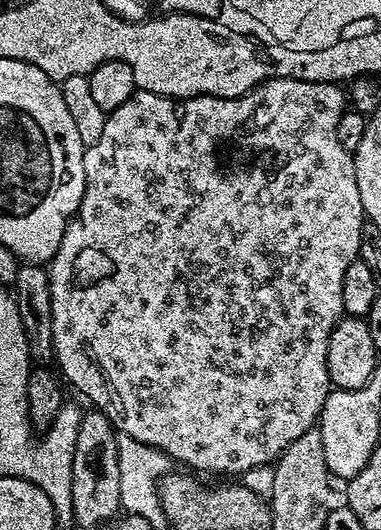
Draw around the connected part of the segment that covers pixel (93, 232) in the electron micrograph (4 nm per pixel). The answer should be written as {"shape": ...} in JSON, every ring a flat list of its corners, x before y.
{"shape":[[293,77,293,79,268,78,267,82,259,84,254,91,246,95,240,95,238,99,222,99,212,95,198,95,192,99,166,99,164,95,155,95,151,91,136,90,131,99,125,101,125,105,121,105,121,109,108,114,105,130,101,132,97,145,84,150,87,188,79,206,79,214,71,220,59,246,59,252,53,256,49,264,51,315,59,315,59,311,63,311,63,315,71,315,71,323,75,323,75,327,79,327,83,335,87,335,87,343,95,343,95,356,98,356,107,373,111,375,111,383,119,387,119,395,123,395,123,406,127,411,127,427,131,427,131,432,126,435,126,438,136,439,145,445,156,447,176,464,184,463,187,466,184,468,194,469,196,472,224,471,227,474,224,476,239,477,253,470,254,467,267,467,274,464,282,455,283,450,293,445,293,441,297,441,299,437,318,424,321,409,333,390,333,384,327,372,327,358,329,357,329,339,333,329,338,325,340,319,344,318,341,285,345,281,345,269,349,269,349,265,356,262,360,254,365,222,361,193,357,193,357,173,352,152,346,151,341,141,337,141,337,125,341,121,344,110,345,91,340,84,314,83,303,81,299,77]]}

